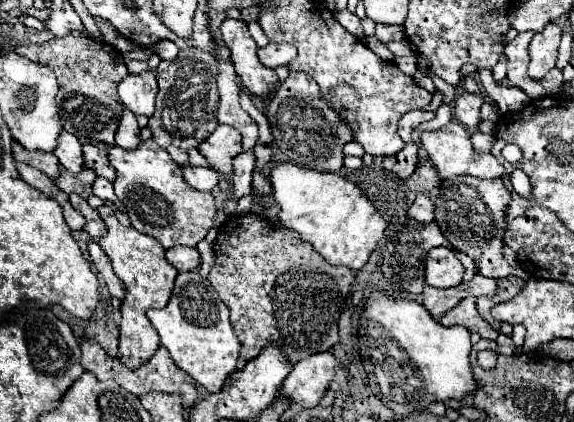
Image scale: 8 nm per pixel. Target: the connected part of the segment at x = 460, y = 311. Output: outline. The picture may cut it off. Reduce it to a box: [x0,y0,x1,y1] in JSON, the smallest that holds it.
[438,296,498,340]

